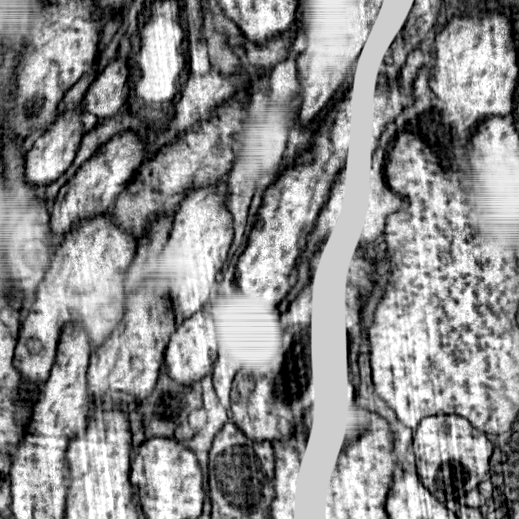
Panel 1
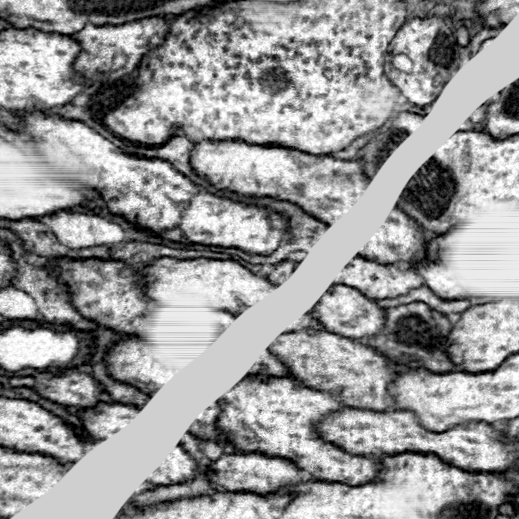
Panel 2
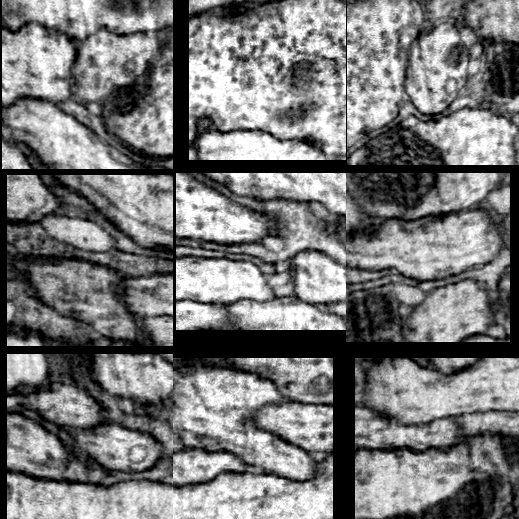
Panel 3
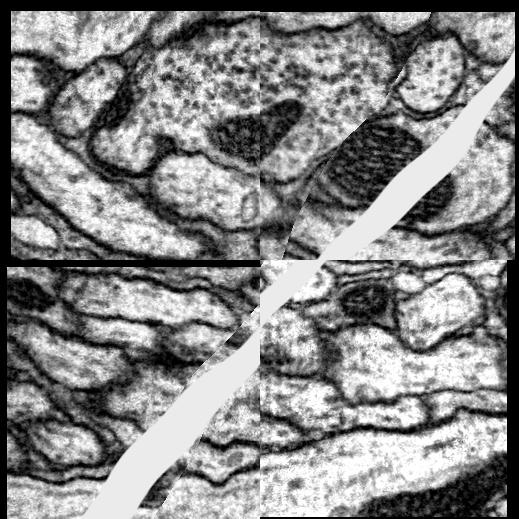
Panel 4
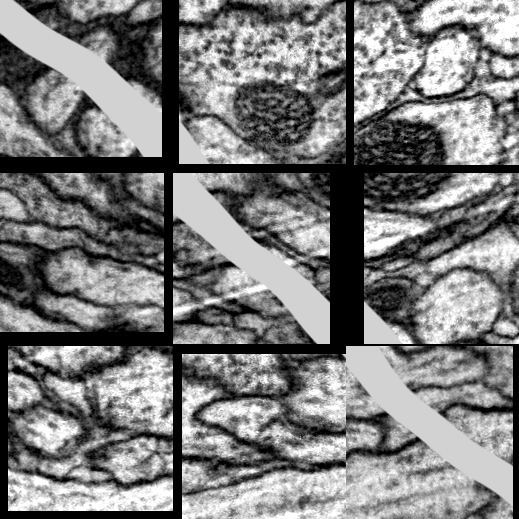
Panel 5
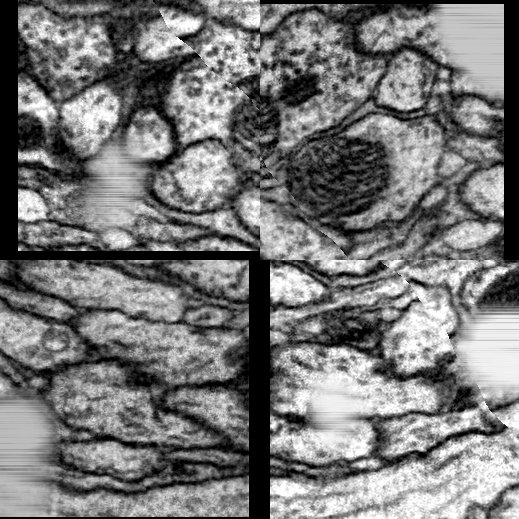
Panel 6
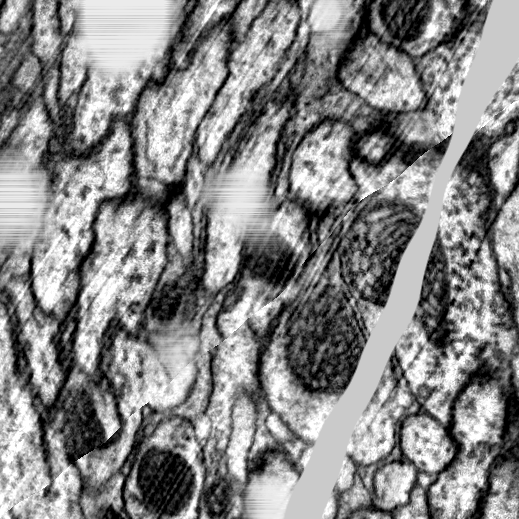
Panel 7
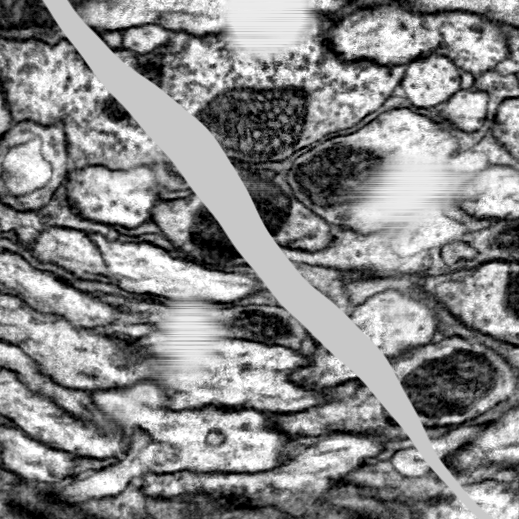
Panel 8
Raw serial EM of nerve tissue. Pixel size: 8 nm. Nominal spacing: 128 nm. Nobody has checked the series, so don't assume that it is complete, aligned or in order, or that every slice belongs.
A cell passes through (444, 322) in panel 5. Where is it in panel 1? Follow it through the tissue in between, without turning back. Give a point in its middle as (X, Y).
(168, 480)

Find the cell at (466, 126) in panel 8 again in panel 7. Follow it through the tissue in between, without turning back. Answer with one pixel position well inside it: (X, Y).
(393, 484)

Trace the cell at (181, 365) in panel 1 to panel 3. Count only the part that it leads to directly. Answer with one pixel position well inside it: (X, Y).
(317, 280)

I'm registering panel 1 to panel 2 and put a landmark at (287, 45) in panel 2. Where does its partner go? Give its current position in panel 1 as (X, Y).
(482, 315)

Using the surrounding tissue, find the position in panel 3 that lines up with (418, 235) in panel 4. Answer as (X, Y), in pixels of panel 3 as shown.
(395, 226)

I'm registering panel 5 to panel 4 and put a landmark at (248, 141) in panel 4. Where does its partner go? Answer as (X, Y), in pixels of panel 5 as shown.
(279, 115)

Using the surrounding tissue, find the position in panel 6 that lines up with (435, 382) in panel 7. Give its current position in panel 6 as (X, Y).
(341, 86)

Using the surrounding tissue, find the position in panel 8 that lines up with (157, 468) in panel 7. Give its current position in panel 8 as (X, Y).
(513, 306)

